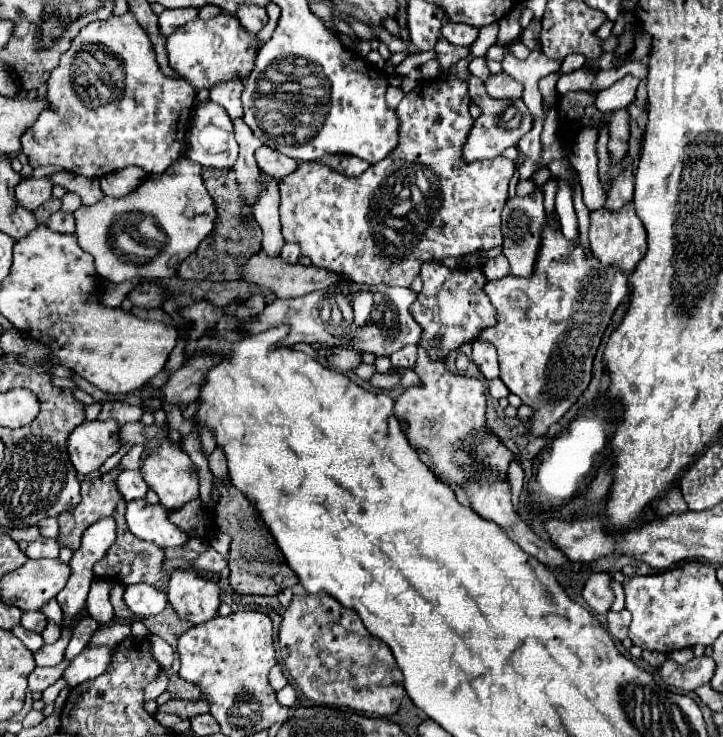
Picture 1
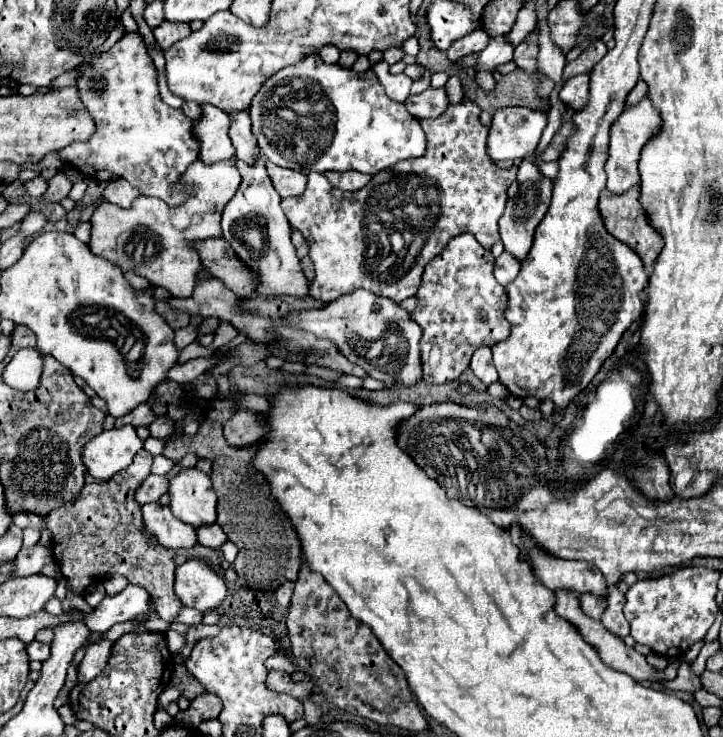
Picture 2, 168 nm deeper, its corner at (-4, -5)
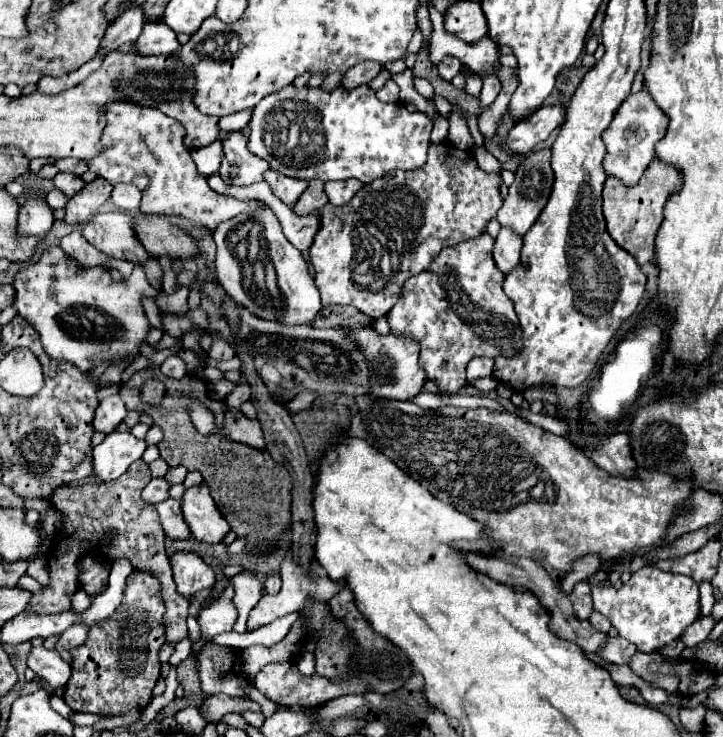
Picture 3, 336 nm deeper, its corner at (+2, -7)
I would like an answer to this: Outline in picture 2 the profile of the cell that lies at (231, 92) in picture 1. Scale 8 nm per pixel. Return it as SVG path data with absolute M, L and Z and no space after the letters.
M246 111L242 113L232 113L230 115L232 125L230 125L230 139L232 145L236 149L236 159L240 161L254 161L254 153L256 153L256 141L254 135L250 131L250 117Z

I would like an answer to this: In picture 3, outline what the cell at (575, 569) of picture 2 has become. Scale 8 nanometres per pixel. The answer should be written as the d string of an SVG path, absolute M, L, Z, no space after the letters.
M652 565L632 573L630 581L623 583L620 589L592 585L592 599L594 609L612 621L620 637L628 639L638 647L638 651L644 653L662 649L668 643L680 639L686 627L700 617L698 583L692 577L664 573Z

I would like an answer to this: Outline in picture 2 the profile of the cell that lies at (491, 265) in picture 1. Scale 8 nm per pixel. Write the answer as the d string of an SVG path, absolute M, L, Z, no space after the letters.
M502 253L496 259L496 269L494 269L494 277L500 285L508 285L510 281L514 281L514 277L520 271L520 261L512 255L512 253Z

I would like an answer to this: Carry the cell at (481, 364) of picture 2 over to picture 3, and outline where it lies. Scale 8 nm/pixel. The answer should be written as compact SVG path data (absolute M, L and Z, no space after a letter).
M488 357L472 359L472 363L468 363L468 381L472 383L476 379L488 377L492 373L492 363L494 363L494 359L488 359Z

